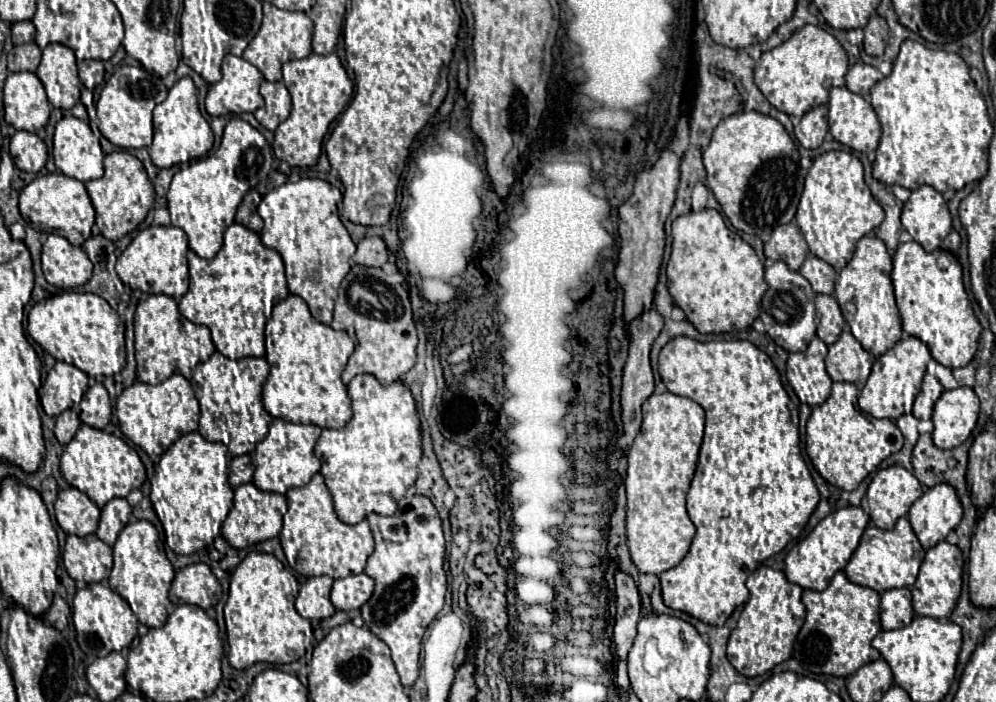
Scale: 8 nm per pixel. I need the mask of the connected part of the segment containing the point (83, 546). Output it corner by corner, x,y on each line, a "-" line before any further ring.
70,535
66,539
62,561
74,581
100,583
110,575
112,547
100,541
96,535
88,535
84,539

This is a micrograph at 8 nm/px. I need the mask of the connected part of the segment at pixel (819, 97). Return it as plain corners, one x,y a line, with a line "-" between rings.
804,25
794,37
762,53
754,69
754,83
772,107
786,115
806,115
814,107
828,103
828,93
832,87
844,85
844,75
848,71
848,57
842,45
824,29
816,25

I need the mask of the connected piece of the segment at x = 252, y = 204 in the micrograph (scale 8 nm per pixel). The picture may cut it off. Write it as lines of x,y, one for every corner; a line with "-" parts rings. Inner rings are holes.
252,189
250,193
246,193
246,197
244,197
244,201
242,201
242,205
238,207
238,213
236,213
236,221
240,225
256,231
256,233
260,233
262,227
264,227
260,215
258,215
258,203
260,203
260,195
258,195
258,191

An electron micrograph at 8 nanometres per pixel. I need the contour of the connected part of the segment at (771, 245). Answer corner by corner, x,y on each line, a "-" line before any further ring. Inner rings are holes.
796,223
774,229
770,241
764,245
764,255
770,261
784,261
790,271
798,271
808,257
808,245

